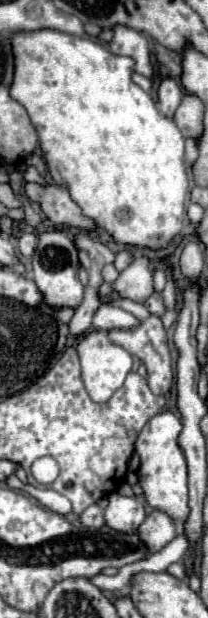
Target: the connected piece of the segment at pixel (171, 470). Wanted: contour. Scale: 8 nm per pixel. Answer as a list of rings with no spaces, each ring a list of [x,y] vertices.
[[[169,410],[159,412],[139,432],[135,450],[141,458],[137,478],[143,488],[143,496],[145,496],[147,504],[153,510],[161,510],[167,516],[171,516],[175,522],[183,524],[189,518],[191,508],[189,508],[189,496],[187,496],[187,492],[189,492],[187,490],[187,464],[185,464],[183,452],[177,444],[179,432],[181,432],[181,420]]]

